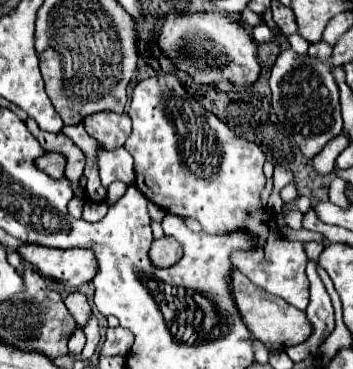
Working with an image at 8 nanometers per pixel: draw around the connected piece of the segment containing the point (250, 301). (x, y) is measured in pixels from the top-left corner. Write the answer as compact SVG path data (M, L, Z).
M238 270L232 274L232 294L236 298L238 310L246 322L246 326L252 330L252 336L258 338L270 352L278 352L278 350L286 350L290 346L302 344L312 334L312 324L302 310L288 304L284 298L258 288Z

